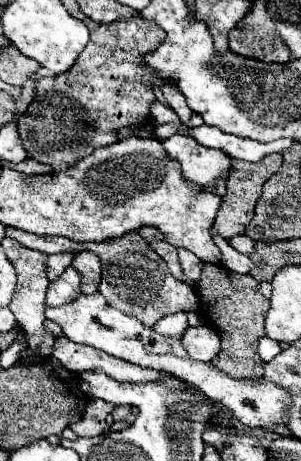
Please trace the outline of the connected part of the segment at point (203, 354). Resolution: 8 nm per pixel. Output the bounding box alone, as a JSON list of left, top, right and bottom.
[181,325,221,361]

